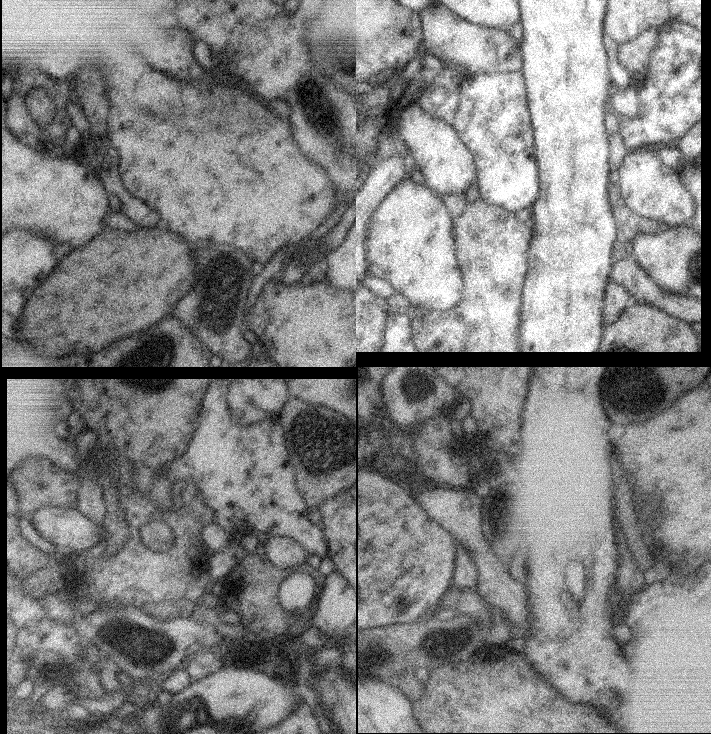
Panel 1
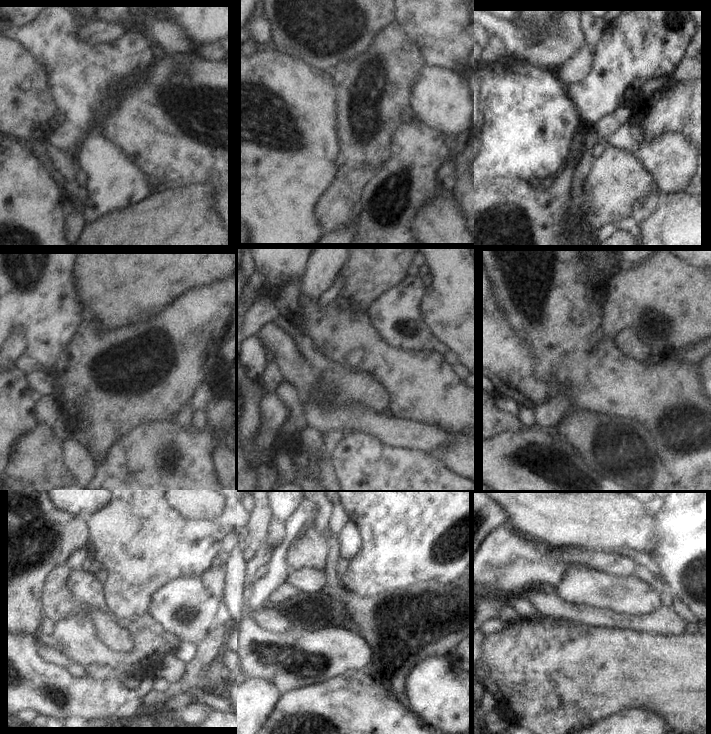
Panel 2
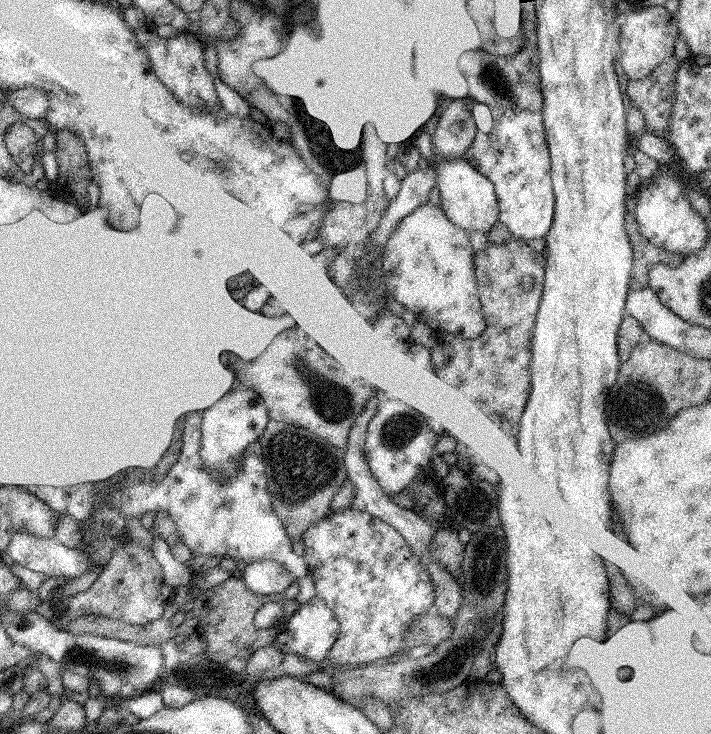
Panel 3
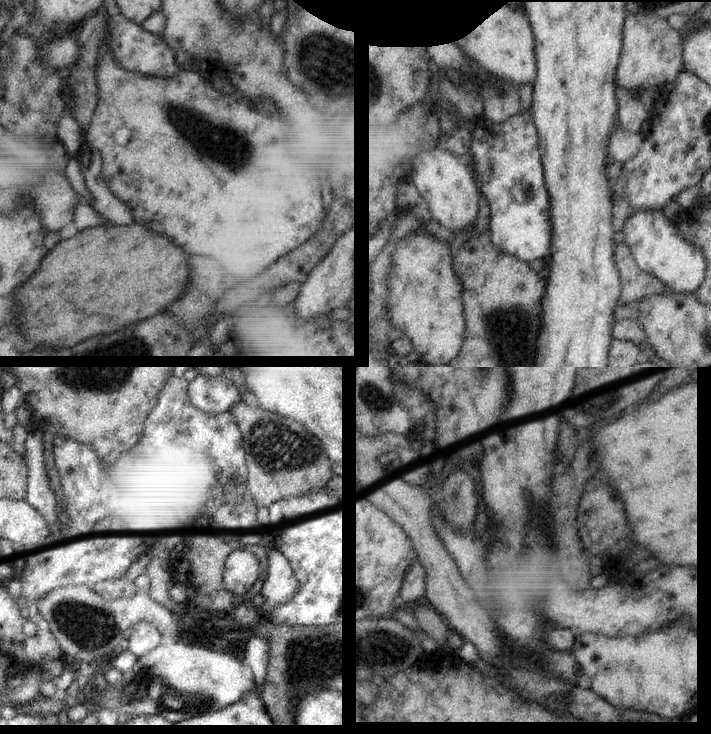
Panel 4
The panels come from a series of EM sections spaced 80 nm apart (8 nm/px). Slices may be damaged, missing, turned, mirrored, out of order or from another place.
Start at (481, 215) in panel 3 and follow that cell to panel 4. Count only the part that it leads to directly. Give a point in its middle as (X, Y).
(445, 187)

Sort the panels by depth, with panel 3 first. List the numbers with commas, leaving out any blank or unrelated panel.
3, 1, 4, 2

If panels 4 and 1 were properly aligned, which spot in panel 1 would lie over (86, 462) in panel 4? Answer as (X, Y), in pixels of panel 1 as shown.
(133, 468)

